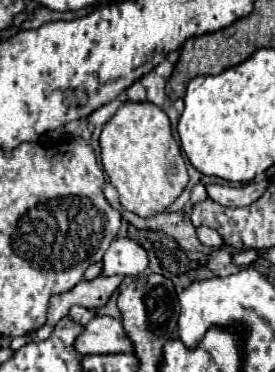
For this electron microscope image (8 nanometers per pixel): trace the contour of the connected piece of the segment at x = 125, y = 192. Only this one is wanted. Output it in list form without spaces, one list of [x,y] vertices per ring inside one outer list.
[[[125,103],[103,127],[101,137],[101,163],[119,193],[119,203],[143,219],[163,213],[187,187],[187,169],[175,143],[169,117],[151,103]]]

